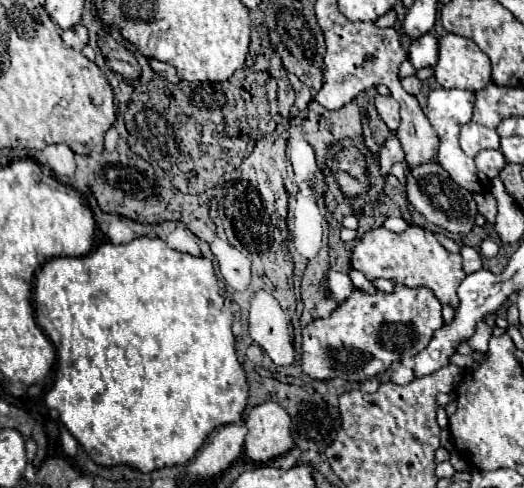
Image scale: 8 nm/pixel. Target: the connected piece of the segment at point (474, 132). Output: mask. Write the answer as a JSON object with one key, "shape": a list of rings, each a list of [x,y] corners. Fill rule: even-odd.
{"shape":[[[467,123],[461,127],[461,149],[469,155],[475,157],[483,149],[499,149],[499,135],[495,129],[477,125],[477,123]]]}

